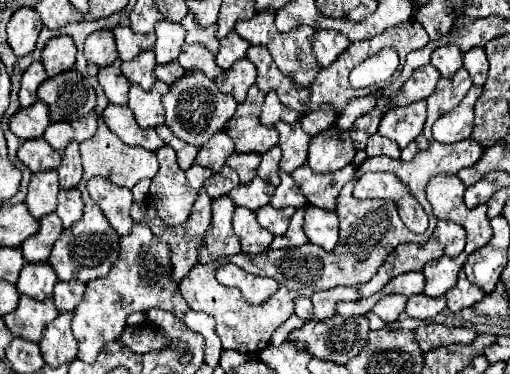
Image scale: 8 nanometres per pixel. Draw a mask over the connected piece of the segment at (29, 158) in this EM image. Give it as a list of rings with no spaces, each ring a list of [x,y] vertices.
[[[42,138],[26,140],[18,148],[18,158],[24,166],[28,166],[34,174],[40,170],[56,170],[60,164],[60,152],[50,148]]]

